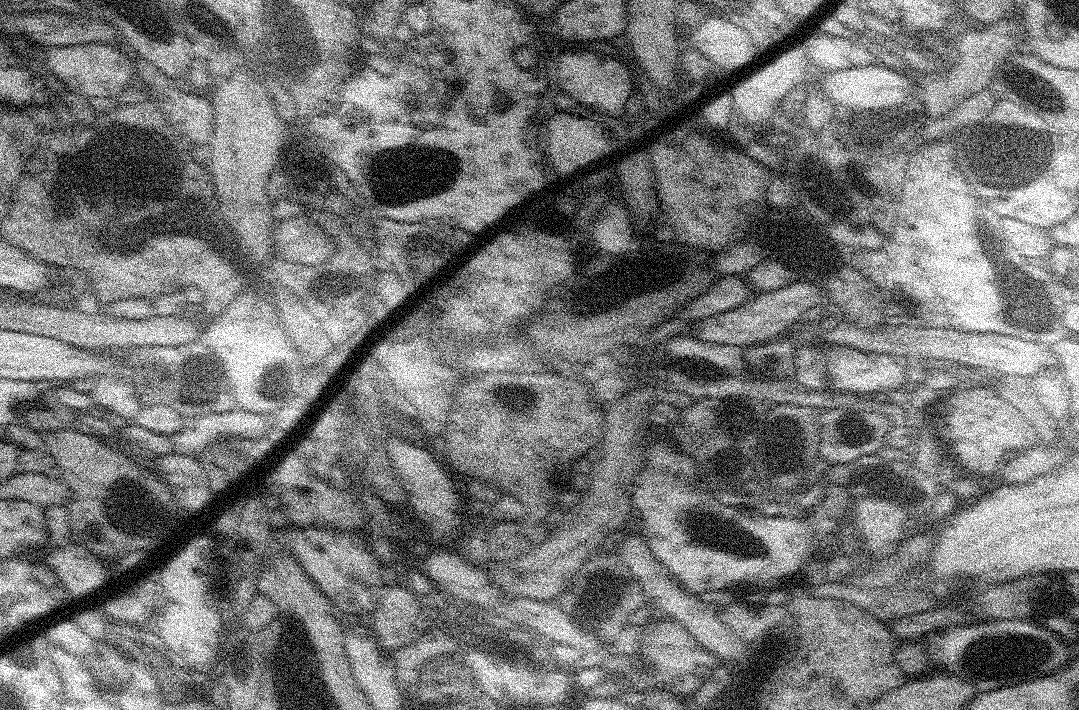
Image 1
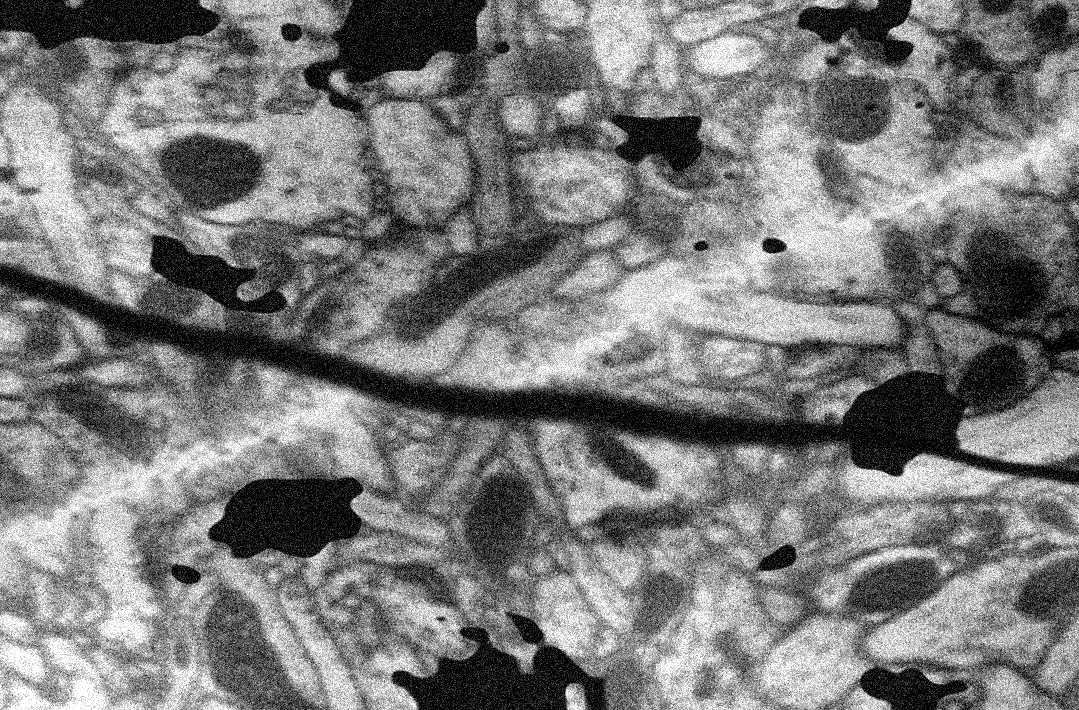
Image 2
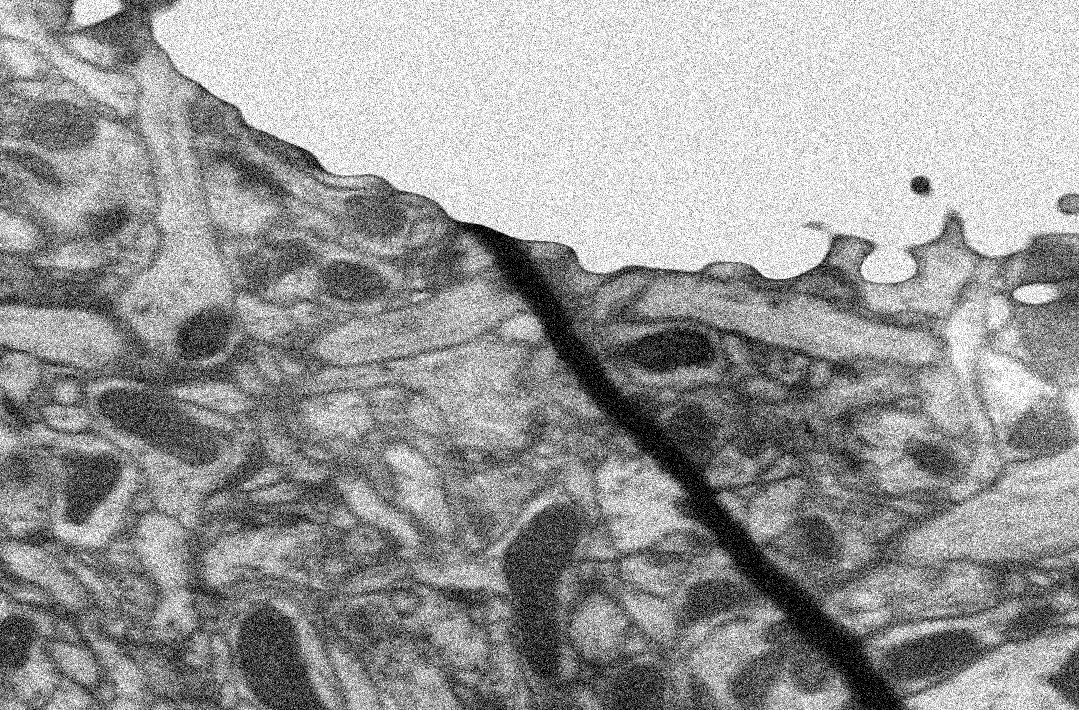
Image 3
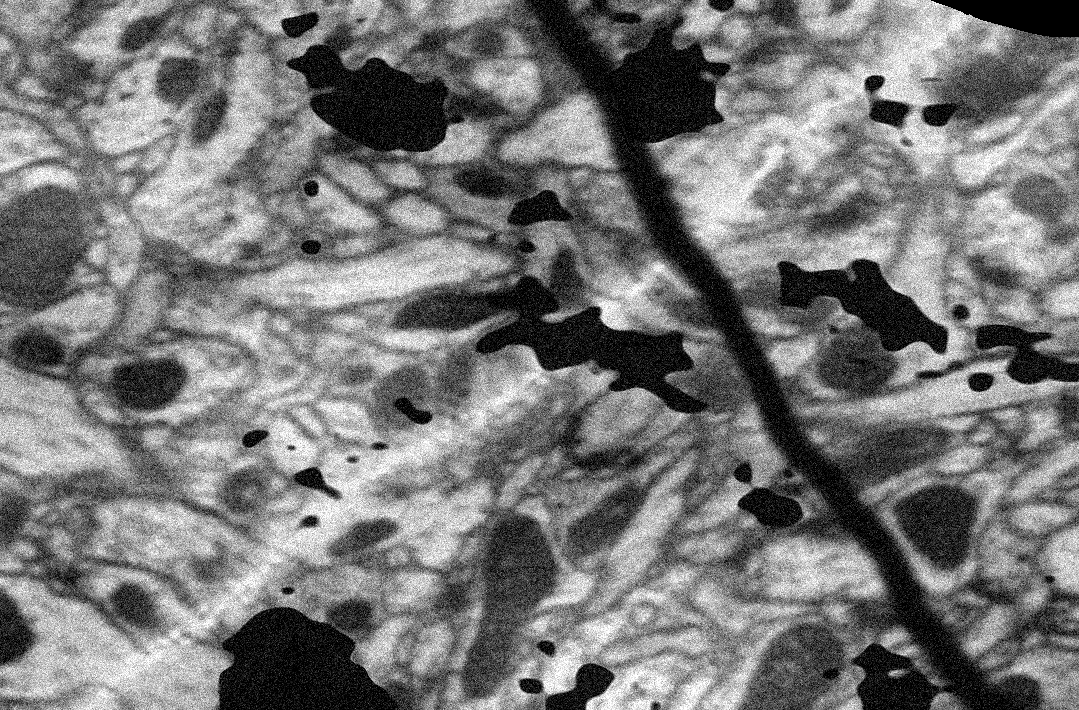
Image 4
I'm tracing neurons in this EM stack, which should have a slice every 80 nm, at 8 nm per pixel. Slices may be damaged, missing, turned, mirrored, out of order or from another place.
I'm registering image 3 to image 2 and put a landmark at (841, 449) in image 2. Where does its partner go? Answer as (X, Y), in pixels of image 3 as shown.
(870, 533)

